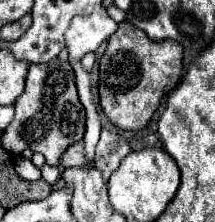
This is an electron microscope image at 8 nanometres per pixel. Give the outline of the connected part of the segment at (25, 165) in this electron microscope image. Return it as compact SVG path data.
M20 157L18 163L16 163L16 173L26 179L26 181L38 181L40 179L40 169L30 161L30 159L24 159Z

